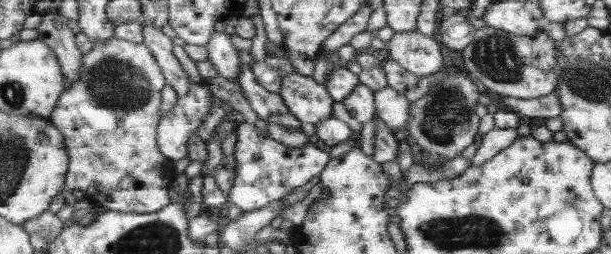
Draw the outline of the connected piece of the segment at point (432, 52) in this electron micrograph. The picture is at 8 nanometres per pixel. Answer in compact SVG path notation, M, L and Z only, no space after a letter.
M419 30L405 34L397 32L387 44L387 50L403 67L420 77L445 69L440 43Z

